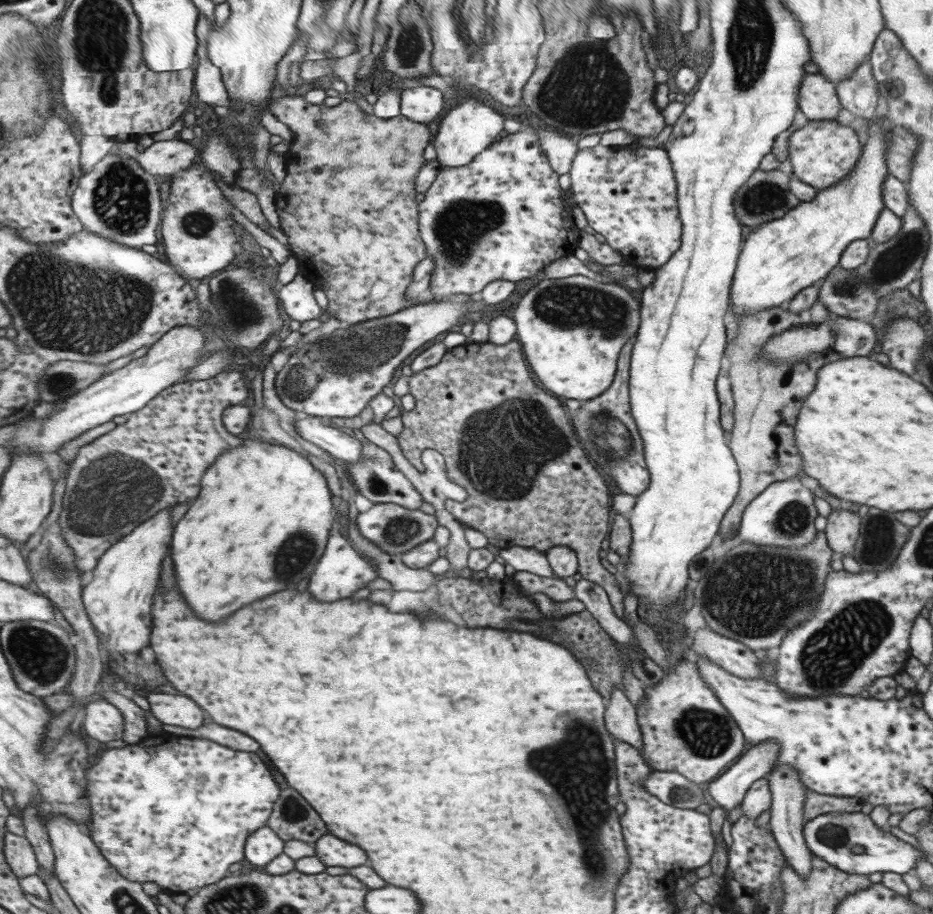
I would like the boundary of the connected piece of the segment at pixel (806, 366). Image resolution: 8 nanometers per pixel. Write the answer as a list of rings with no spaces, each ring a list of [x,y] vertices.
[[[779,306],[771,308],[767,311],[760,311],[759,313],[741,313],[737,316],[739,329],[737,336],[727,341],[726,355],[731,362],[729,367],[729,382],[730,389],[733,393],[734,399],[734,416],[733,426],[729,432],[731,438],[727,442],[727,446],[731,448],[731,454],[737,462],[739,468],[739,476],[741,477],[741,486],[739,492],[735,496],[735,500],[731,503],[729,510],[725,511],[721,522],[719,523],[719,536],[721,540],[731,539],[739,531],[742,512],[745,510],[747,504],[754,499],[754,496],[765,491],[771,483],[778,480],[785,480],[791,478],[801,471],[801,457],[797,452],[794,443],[793,427],[799,414],[803,399],[813,390],[815,384],[816,370],[831,361],[836,361],[841,358],[841,355],[836,353],[833,349],[822,352],[822,354],[811,354],[805,360],[799,360],[794,364],[785,364],[784,362],[774,362],[774,360],[767,359],[763,351],[766,350],[767,340],[771,340],[774,336],[779,336],[785,331],[789,331],[791,327],[798,327],[806,322],[805,316],[795,313],[789,313],[786,306]]]

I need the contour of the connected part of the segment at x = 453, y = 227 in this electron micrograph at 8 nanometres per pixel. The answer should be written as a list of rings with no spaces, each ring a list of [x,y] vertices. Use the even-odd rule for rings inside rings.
[[[531,126],[520,128],[513,134],[505,134],[503,140],[490,144],[481,154],[475,155],[469,164],[462,167],[440,167],[433,182],[424,192],[423,199],[419,202],[419,232],[421,233],[421,239],[426,243],[427,256],[433,259],[434,270],[431,273],[431,281],[428,285],[433,300],[440,300],[443,296],[451,294],[472,295],[482,291],[493,280],[507,280],[515,283],[528,279],[547,267],[550,262],[558,258],[571,256],[573,250],[577,248],[577,236],[580,236],[580,234],[577,234],[577,228],[571,222],[569,210],[571,208],[565,204],[565,192],[557,184],[557,173],[547,160],[546,153],[543,152],[542,145],[539,142],[538,134]]]

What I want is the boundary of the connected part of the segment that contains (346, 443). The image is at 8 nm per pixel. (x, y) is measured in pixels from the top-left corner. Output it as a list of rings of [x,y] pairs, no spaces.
[[[305,418],[296,420],[296,431],[305,440],[320,446],[332,457],[349,463],[356,463],[360,459],[361,443],[354,435],[341,432],[338,427],[325,426],[319,418]]]

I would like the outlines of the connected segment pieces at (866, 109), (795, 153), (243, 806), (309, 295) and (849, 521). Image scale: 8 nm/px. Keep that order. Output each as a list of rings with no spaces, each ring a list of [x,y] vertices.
[[[869,58],[862,63],[849,79],[834,85],[841,107],[855,118],[869,121],[879,116],[879,83],[874,79]]]
[[[809,120],[803,127],[788,136],[789,157],[793,176],[814,189],[827,189],[838,183],[857,166],[862,145],[851,127],[831,120]]]
[[[169,734],[156,735],[153,740],[151,736],[144,738],[141,744],[125,745],[123,748],[113,748],[103,752],[101,760],[87,771],[87,777],[90,784],[87,788],[87,795],[90,797],[91,820],[90,835],[94,837],[95,844],[102,849],[102,853],[111,864],[118,868],[118,871],[129,881],[135,883],[152,882],[160,887],[162,893],[179,894],[194,893],[209,885],[215,885],[229,874],[231,864],[243,862],[246,859],[246,844],[251,835],[260,828],[270,823],[270,817],[273,815],[275,803],[281,796],[281,788],[275,782],[269,766],[263,760],[255,760],[253,752],[237,752],[227,746],[221,746],[213,740],[203,740],[203,738],[161,738],[161,736],[170,736]]]
[[[300,272],[290,284],[280,287],[279,300],[291,319],[302,323],[326,316],[326,311],[321,309],[313,294],[313,287],[303,272]]]
[[[845,510],[831,511],[826,517],[824,532],[827,543],[835,555],[850,555],[853,553],[853,545],[859,536],[859,516],[845,512]]]

